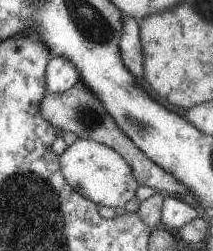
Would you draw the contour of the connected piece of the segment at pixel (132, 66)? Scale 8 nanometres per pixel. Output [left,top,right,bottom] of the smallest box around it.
[119,16,143,77]

